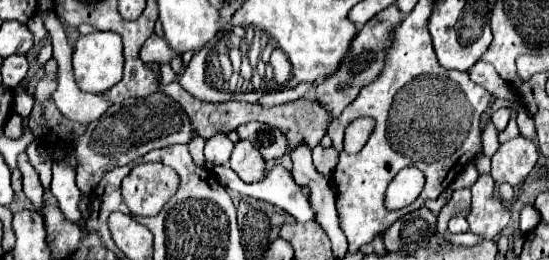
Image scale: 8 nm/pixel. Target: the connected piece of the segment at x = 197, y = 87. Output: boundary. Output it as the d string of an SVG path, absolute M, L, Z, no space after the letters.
M201 49L193 55L193 59L189 61L185 73L179 77L179 85L191 93L195 99L205 101L205 103L223 103L223 101L251 101L255 103L257 99L261 99L263 93L257 95L243 95L243 93L223 93L223 89L211 89L211 85L207 85L207 53L203 53Z

